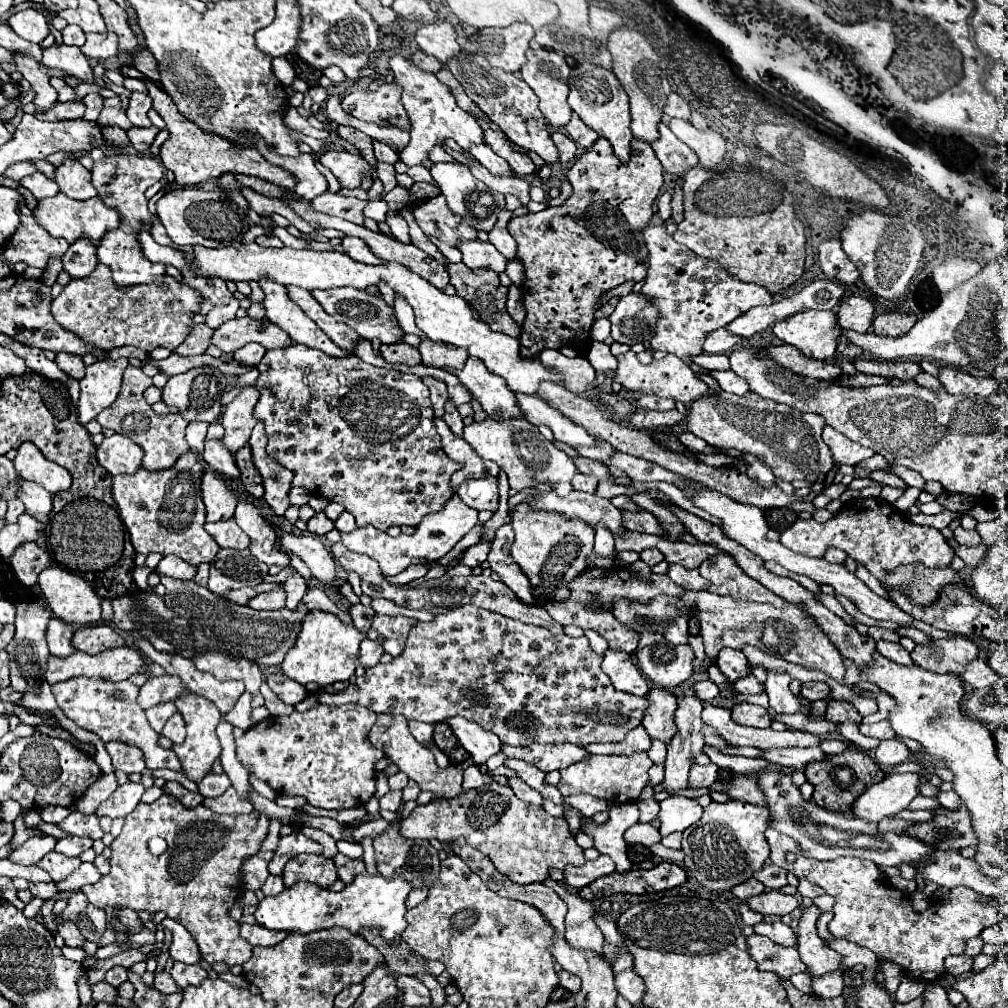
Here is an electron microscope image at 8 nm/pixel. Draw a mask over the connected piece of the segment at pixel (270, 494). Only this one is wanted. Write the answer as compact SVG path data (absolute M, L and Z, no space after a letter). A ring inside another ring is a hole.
M257 423L253 427L249 445L253 449L255 467L257 467L257 471L263 477L265 501L273 509L273 513L281 517L291 507L287 495L289 495L291 481L293 481L295 473L267 455L267 451L265 451L265 447L267 447L267 435L265 435L265 429L263 429L263 423Z

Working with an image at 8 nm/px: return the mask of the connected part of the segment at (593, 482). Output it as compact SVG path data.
M577 473L571 483L573 483L573 489L587 491L587 493L595 493L595 487L597 487L597 479L585 477L585 475L581 475L581 473Z

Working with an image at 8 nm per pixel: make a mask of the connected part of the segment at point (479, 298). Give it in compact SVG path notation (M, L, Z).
M447 263L445 265L447 273L449 273L449 283L457 289L457 295L467 299L467 303L473 309L473 315L481 321L485 321L493 331L501 331L507 333L511 337L519 337L521 327L517 323L513 323L513 319L509 317L507 309L505 309L505 301L507 301L507 287L503 287L499 283L499 275L495 271L487 271L487 269L467 269L463 263Z

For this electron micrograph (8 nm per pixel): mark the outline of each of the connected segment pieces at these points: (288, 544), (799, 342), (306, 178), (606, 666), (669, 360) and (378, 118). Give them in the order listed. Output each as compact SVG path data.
M283 533L283 547L299 555L305 561L305 565L311 569L313 577L317 577L321 583L335 581L335 559L319 537L315 535L297 537L297 535Z
M803 311L797 313L785 321L779 321L773 325L773 333L783 341L789 343L793 347L797 347L799 351L803 351L803 355L813 357L813 359L831 359L835 355L837 349L837 339L841 337L841 329L837 325L837 315L833 311Z
M255 139L255 147L257 147L257 151L259 151L269 163L279 165L279 167L283 167L283 169L287 169L289 173L295 175L297 185L295 185L293 191L295 191L299 197L303 197L303 199L307 199L307 201L313 201L317 195L323 195L323 193L329 189L327 179L325 179L325 177L317 171L317 167L315 167L313 155L301 153L301 155L295 157L295 159L293 159L293 157L287 159L287 157L277 155L273 149L269 149L269 147L263 143L263 139Z
M607 649L603 653L603 671L609 675L609 679L617 691L625 691L625 693L631 693L637 697L645 697L649 691L645 677L635 667L631 655L625 651Z
M627 351L625 355L617 357L617 371L613 375L613 381L623 385L627 391L639 391L639 393L649 393L657 397L671 397L683 403L691 403L707 393L707 385L701 379L697 379L695 373L689 369L689 365L685 365L677 355L667 355L659 361L643 365L639 363L633 351Z
M385 83L376 91L355 91L343 98L350 114L357 119L373 121L379 125L395 125L409 129L407 113L401 105L401 87L397 83Z

